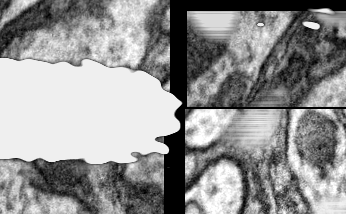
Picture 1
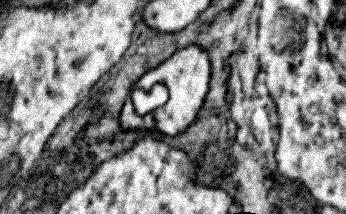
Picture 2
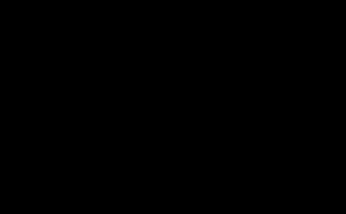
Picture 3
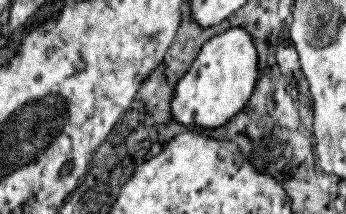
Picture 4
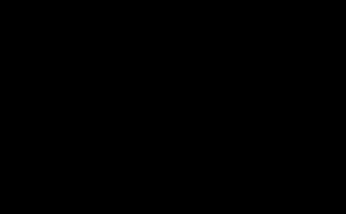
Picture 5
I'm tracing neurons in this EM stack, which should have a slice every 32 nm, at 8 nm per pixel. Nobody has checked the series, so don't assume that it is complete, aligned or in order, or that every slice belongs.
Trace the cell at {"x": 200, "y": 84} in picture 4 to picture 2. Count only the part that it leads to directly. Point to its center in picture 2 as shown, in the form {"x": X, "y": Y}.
{"x": 186, "y": 74}

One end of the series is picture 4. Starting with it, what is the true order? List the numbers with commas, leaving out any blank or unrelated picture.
4, 1, 2

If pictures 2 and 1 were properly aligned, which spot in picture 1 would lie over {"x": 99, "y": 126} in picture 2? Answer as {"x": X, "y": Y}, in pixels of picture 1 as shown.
{"x": 313, "y": 45}

